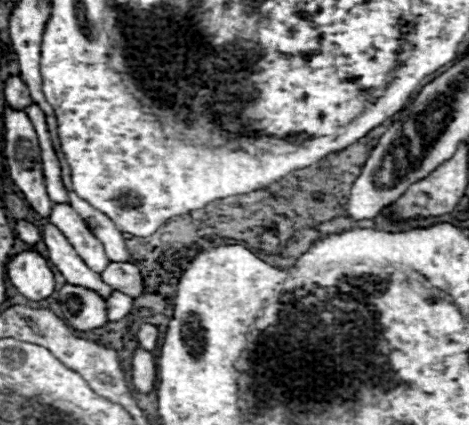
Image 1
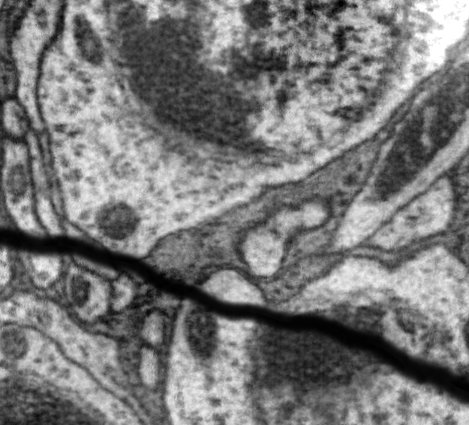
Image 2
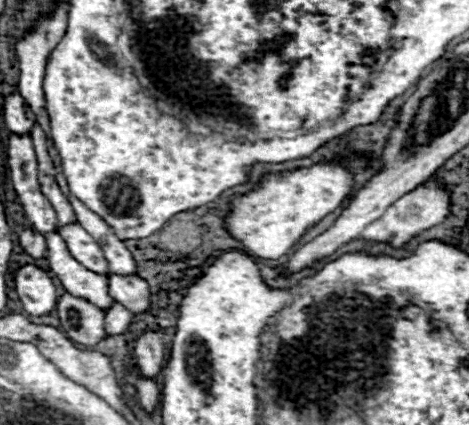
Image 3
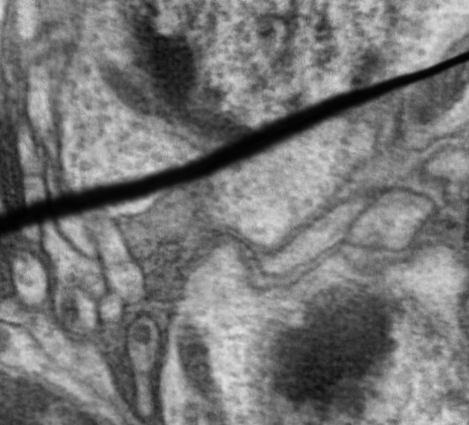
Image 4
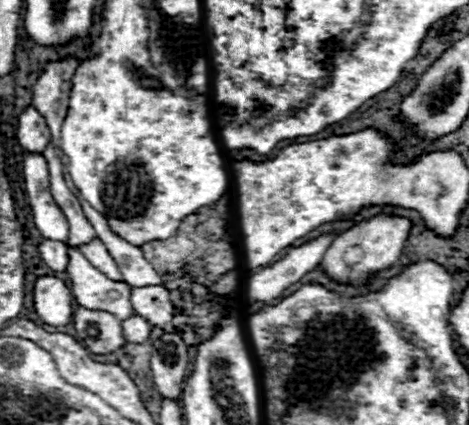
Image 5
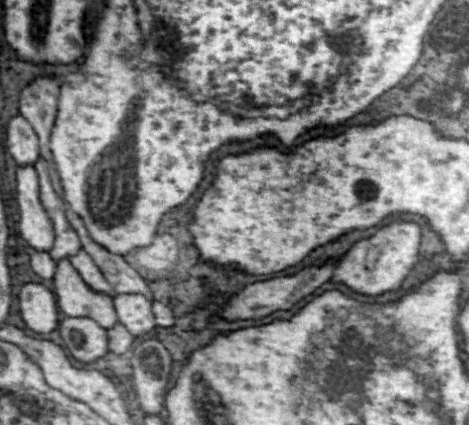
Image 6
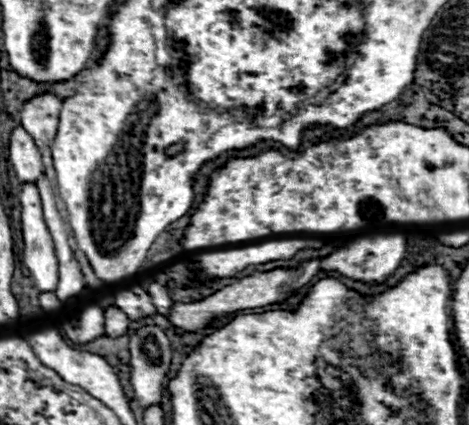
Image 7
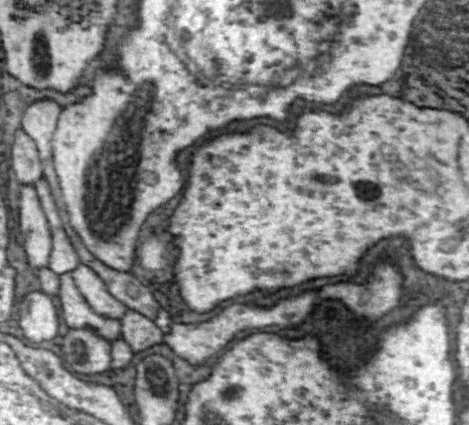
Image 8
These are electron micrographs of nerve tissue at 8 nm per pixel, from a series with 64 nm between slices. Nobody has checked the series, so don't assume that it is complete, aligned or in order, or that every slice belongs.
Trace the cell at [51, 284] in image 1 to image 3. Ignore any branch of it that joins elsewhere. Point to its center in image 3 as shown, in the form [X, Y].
[35, 289]

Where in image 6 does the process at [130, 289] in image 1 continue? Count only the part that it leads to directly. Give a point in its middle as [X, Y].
[135, 314]

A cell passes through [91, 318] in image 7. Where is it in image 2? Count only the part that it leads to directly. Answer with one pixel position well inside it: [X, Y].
[92, 299]

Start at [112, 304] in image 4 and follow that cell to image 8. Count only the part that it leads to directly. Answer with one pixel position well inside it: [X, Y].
[122, 354]

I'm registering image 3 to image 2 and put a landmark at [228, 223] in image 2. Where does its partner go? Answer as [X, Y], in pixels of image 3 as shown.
[234, 203]

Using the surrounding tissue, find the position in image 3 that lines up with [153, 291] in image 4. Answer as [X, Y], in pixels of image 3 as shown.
[160, 308]

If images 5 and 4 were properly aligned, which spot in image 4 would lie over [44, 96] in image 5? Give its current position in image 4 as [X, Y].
[37, 119]

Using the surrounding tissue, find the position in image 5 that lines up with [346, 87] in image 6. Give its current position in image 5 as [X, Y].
[323, 90]

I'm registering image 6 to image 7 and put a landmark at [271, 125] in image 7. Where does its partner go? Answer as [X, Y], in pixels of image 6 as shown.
[268, 108]

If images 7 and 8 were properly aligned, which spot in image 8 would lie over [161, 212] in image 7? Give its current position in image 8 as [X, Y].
[158, 195]

